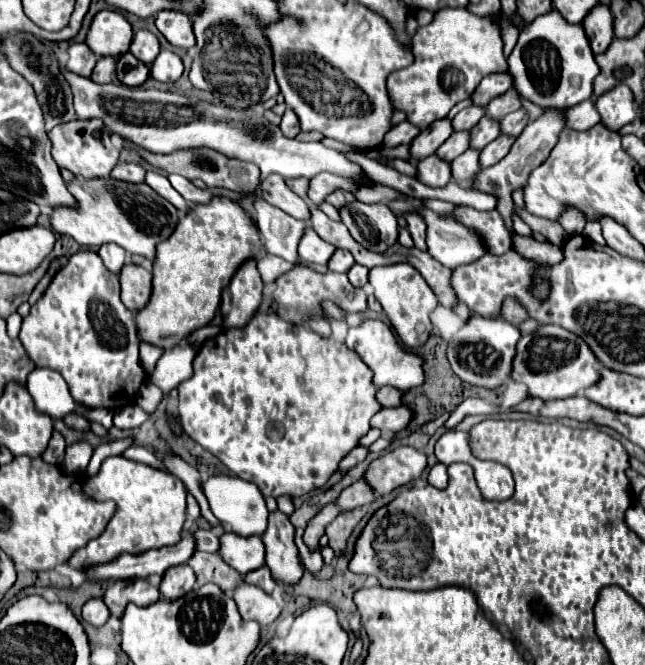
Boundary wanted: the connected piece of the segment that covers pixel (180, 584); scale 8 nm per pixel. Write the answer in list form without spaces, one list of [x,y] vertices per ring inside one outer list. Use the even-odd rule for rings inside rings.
[[[178,564],[168,568],[160,582],[160,594],[166,600],[176,600],[184,596],[184,592],[190,592],[192,588],[194,588],[194,576],[188,564]]]

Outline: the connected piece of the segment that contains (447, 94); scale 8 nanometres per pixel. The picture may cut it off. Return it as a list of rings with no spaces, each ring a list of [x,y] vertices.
[[[442,8],[428,26],[422,26],[412,38],[414,64],[404,70],[394,70],[388,80],[388,96],[394,110],[406,114],[406,120],[424,130],[448,110],[466,98],[476,84],[486,76],[486,70],[506,70],[502,38],[494,18],[474,16],[466,8]]]

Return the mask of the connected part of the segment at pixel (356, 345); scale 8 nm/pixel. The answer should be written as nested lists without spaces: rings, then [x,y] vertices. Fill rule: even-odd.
[[[364,320],[358,326],[350,328],[350,334],[346,336],[346,346],[356,350],[358,356],[366,362],[366,366],[374,372],[374,380],[378,386],[394,386],[400,390],[410,390],[416,386],[422,386],[424,382],[424,370],[422,370],[422,356],[410,350],[404,350],[388,324],[382,320]]]

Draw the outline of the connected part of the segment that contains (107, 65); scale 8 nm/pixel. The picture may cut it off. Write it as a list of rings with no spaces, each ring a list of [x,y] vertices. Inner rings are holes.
[[[106,56],[106,58],[100,58],[100,60],[96,62],[96,68],[94,68],[94,72],[92,72],[90,78],[92,78],[96,84],[108,84],[108,82],[112,82],[112,78],[114,78],[114,70],[116,70],[116,58]]]

